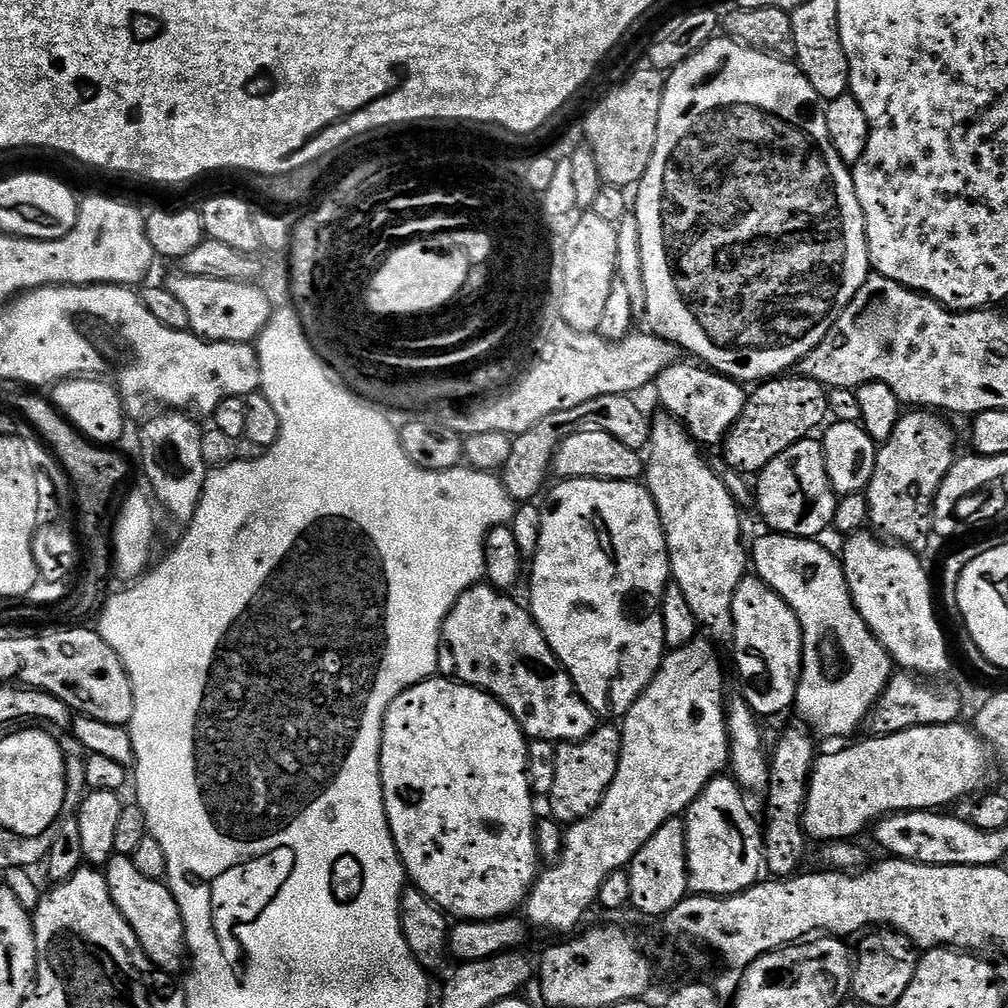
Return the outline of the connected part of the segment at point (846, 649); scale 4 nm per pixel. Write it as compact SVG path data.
M767 535L758 537L756 545L750 548L755 575L765 580L787 602L790 610L794 610L804 635L804 665L796 691L795 711L800 711L801 718L805 720L801 721L814 730L817 737L848 736L862 728L872 715L873 706L894 675L892 657L880 645L880 639L868 629L862 614L858 614L844 577L843 563L837 557L835 560L820 542L812 538Z

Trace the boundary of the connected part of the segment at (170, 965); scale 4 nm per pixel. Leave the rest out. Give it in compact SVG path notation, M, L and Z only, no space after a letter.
M113 855L106 865L106 875L110 898L114 898L114 906L118 906L122 918L130 922L130 930L134 930L148 961L169 974L176 974L180 967L183 969L186 964L184 923L178 902L167 883L145 878L134 866L131 856Z

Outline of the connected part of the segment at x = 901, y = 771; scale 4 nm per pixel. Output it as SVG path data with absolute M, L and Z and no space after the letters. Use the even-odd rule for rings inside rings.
M964 722L928 724L925 728L907 728L898 734L872 736L861 744L852 744L841 752L828 752L812 765L808 795L804 797L802 819L805 833L813 841L851 841L863 828L902 812L944 810L947 804L968 796L988 776L990 752L983 740Z

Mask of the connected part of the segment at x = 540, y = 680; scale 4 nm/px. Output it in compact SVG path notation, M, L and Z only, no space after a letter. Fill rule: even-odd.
M487 582L475 584L474 587L468 588L460 595L458 602L454 602L454 606L450 610L448 617L444 619L444 625L440 627L440 667L438 669L441 677L450 680L459 680L461 684L469 684L475 688L483 688L484 691L491 694L497 702L506 710L510 710L510 714L518 722L518 726L523 730L525 737L534 740L550 740L553 742L567 742L570 740L585 740L591 732L598 726L598 717L595 712L590 710L590 706L576 693L574 682L570 678L570 674L560 665L558 658L550 650L550 646L546 642L546 638L542 634L542 630L536 624L536 619L531 611L523 603L520 604L516 600L511 600L507 591L499 588L493 588Z

